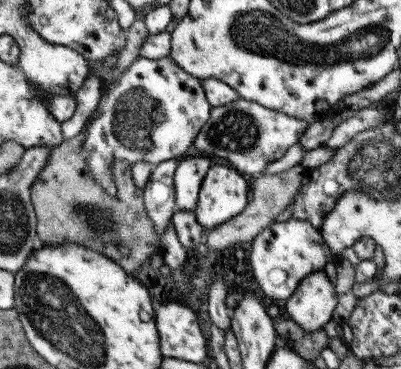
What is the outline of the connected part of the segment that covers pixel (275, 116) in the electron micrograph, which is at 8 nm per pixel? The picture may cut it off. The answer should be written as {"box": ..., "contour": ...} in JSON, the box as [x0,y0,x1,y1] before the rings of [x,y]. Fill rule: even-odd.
{"box":[193,98,310,173],"contour":[[[238,98],[232,103],[212,107],[208,121],[202,126],[193,145],[202,153],[230,161],[239,172],[262,173],[272,162],[278,161],[301,135],[310,121],[293,118],[281,111],[271,110],[262,104]]]}

